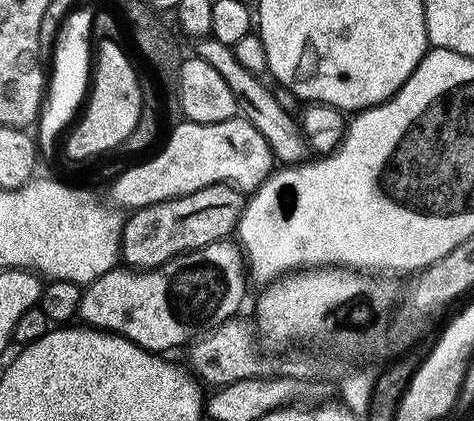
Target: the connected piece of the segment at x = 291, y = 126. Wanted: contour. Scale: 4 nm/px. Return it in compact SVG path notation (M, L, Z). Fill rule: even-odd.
M211 36L199 38L195 45L195 56L201 57L206 63L210 63L210 67L214 67L214 71L218 71L218 75L222 75L222 79L226 79L230 91L234 91L239 116L243 117L245 121L249 121L254 127L258 127L258 131L266 139L268 146L272 148L273 158L285 166L303 162L310 153L307 140L304 134L300 132L297 118L282 111L273 90L269 86L264 86L257 74L246 71L246 67L242 67L242 63L238 63L238 55L234 55L232 46L218 43L218 39Z

